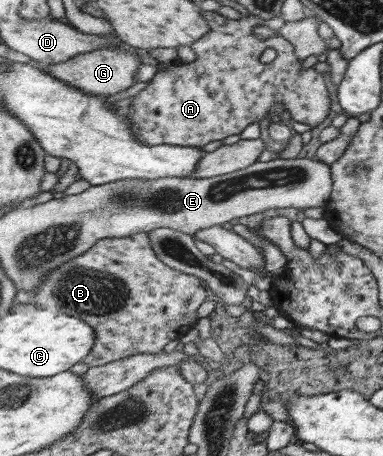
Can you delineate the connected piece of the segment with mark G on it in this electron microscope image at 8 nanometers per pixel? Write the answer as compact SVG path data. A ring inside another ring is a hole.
M116 47L112 50L101 48L100 50L88 51L64 63L57 63L56 66L48 67L48 69L43 70L41 68L41 71L45 71L53 78L61 79L61 81L69 83L71 87L77 87L85 93L108 96L121 93L136 83L133 78L139 66L141 66L139 55Z

